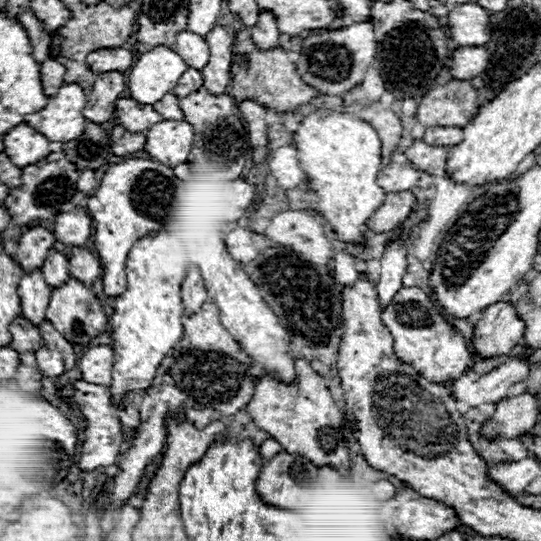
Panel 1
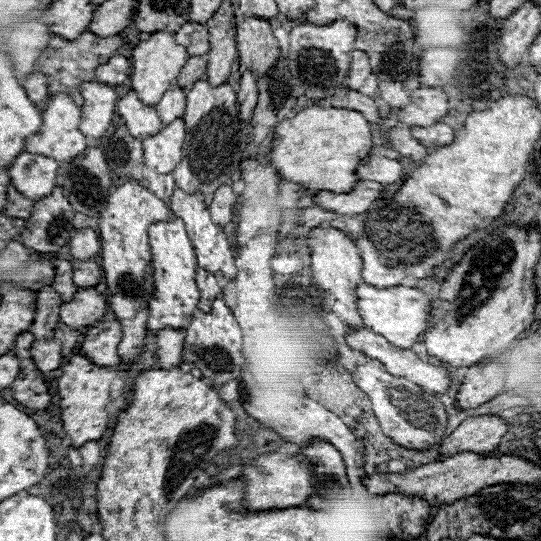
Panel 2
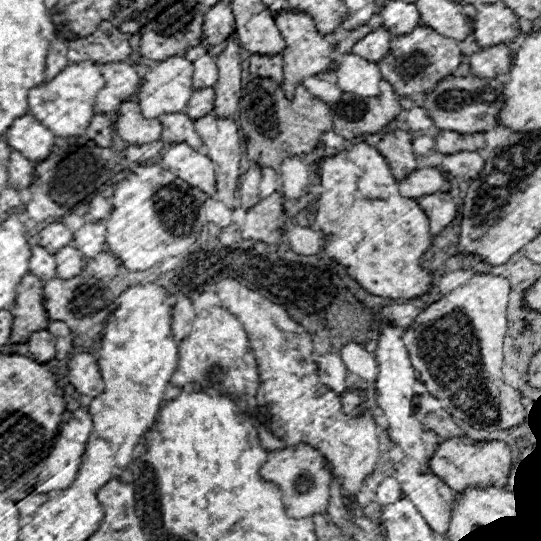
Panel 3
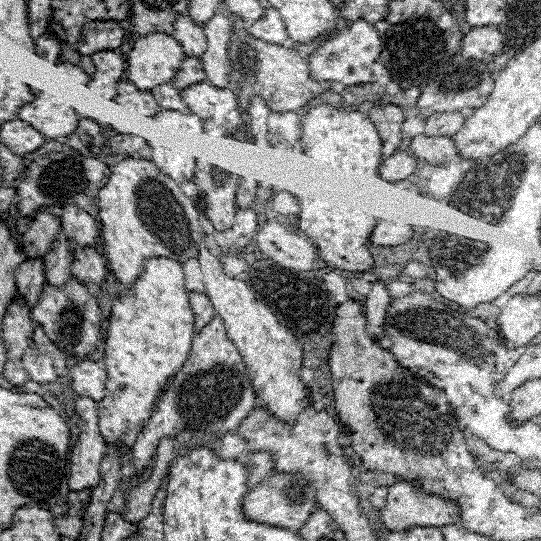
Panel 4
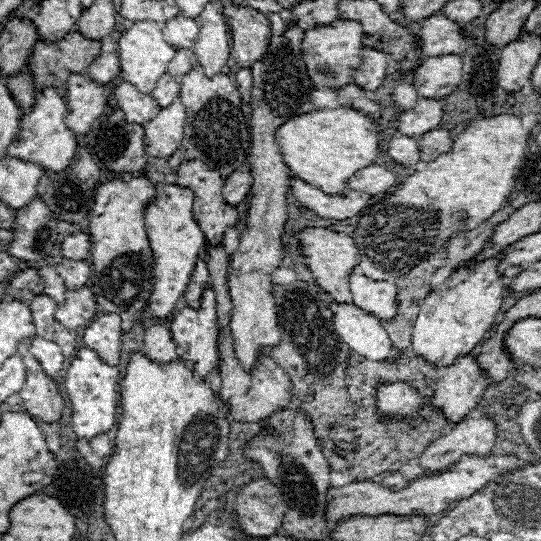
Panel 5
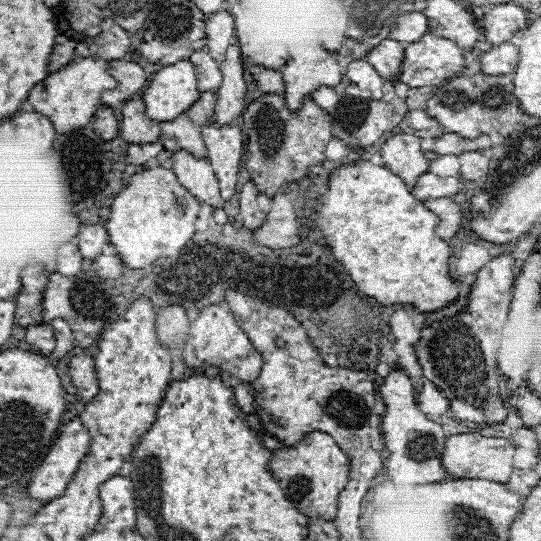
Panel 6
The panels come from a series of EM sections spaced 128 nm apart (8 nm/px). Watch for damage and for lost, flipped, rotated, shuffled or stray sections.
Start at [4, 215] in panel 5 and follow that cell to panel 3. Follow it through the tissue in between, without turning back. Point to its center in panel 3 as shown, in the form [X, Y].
[22, 171]

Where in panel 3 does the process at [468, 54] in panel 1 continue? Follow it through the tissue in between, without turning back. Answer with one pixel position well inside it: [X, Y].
[487, 63]

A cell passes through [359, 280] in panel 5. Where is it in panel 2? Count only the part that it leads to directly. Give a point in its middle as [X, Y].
[397, 317]

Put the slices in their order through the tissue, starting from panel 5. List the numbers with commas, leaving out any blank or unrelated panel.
5, 2, 1, 4, 3, 6

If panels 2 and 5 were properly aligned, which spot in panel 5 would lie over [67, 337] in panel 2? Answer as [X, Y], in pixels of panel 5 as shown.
[66, 337]

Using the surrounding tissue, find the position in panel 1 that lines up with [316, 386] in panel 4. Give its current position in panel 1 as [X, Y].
[323, 383]

